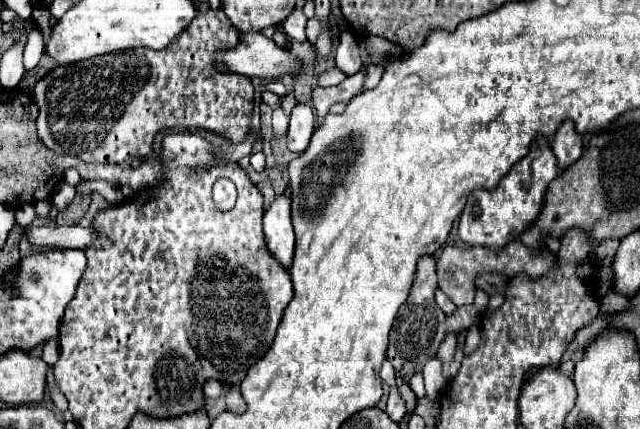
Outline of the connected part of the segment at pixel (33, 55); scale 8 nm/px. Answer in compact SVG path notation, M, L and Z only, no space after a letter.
M31 21L29 39L31 39L31 45L25 47L25 57L23 57L25 71L35 69L37 63L39 63L39 59L41 59L41 53L43 53L43 33L41 33L41 27L35 21Z

